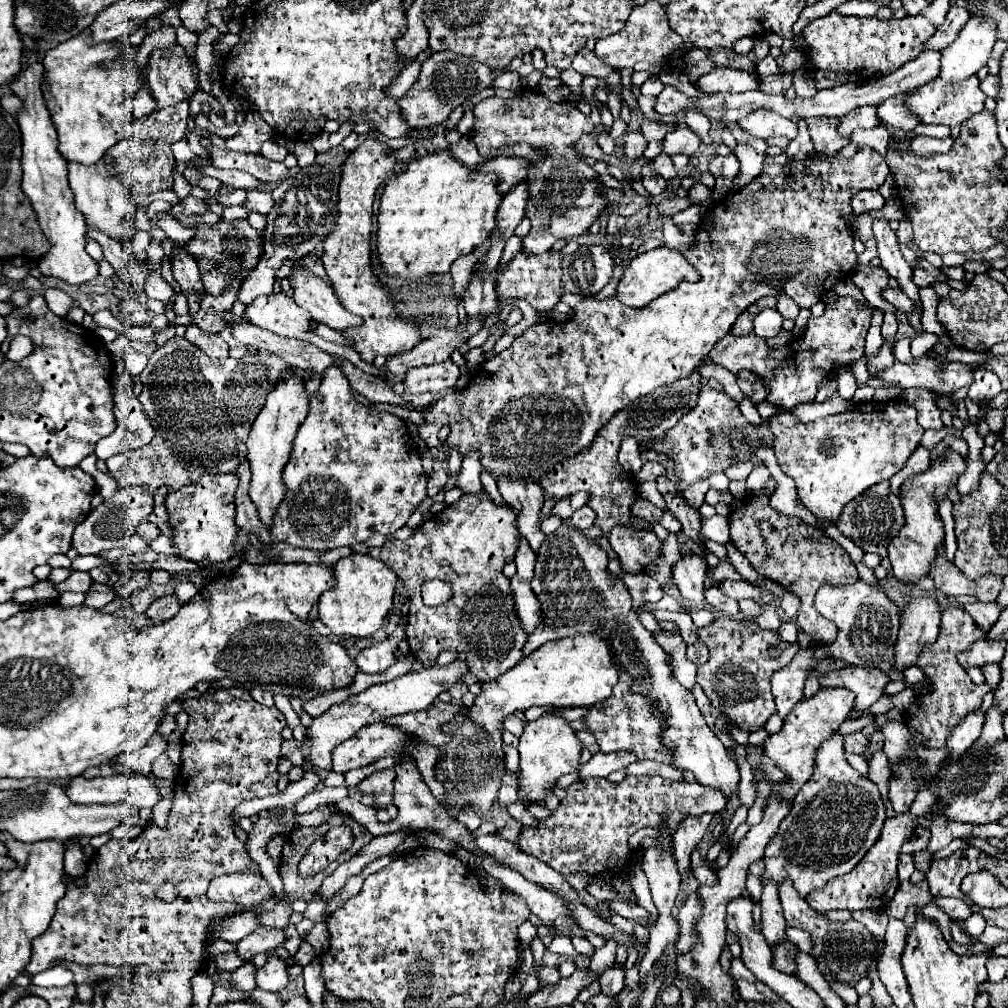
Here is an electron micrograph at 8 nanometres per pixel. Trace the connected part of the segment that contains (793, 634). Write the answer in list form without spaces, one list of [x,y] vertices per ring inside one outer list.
[[[789,620],[789,622],[783,622],[781,624],[781,628],[779,628],[779,634],[781,634],[781,638],[785,640],[785,642],[795,642],[797,640],[797,624],[793,622],[793,620]]]

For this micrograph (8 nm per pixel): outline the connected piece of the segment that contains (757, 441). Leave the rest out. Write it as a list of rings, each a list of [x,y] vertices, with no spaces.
[[[703,382],[697,406],[685,412],[673,428],[665,430],[663,438],[655,440],[651,448],[675,464],[673,470],[679,478],[679,488],[687,490],[695,482],[709,478],[713,472],[723,472],[735,462],[751,460],[753,466],[763,466],[763,460],[755,454],[755,450],[761,446],[773,446],[769,422],[761,422],[757,426],[749,424],[727,392],[717,392],[707,382]]]

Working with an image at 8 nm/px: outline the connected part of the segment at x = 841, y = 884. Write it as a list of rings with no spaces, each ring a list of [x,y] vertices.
[[[929,780],[929,784],[925,784],[925,788],[919,788],[919,794],[915,798],[915,802],[911,804],[909,812],[899,814],[895,818],[887,818],[883,828],[881,828],[881,840],[877,840],[877,844],[865,854],[865,860],[861,860],[861,864],[857,864],[857,868],[853,868],[853,872],[829,882],[827,886],[811,892],[807,896],[807,902],[813,910],[817,912],[829,912],[829,910],[839,910],[839,908],[847,908],[847,910],[879,910],[885,908],[889,904],[889,900],[893,898],[897,886],[899,886],[899,878],[897,878],[897,862],[899,862],[899,852],[901,846],[909,840],[909,836],[915,830],[915,822],[919,818],[925,818],[929,814],[929,804],[935,804],[937,800],[937,784],[941,780]]]

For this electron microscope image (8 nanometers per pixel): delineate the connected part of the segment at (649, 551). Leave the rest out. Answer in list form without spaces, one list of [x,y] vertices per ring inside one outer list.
[[[619,524],[609,534],[609,542],[621,560],[623,572],[629,574],[641,574],[645,566],[661,558],[663,542],[653,530],[635,530],[633,526],[625,528]]]

